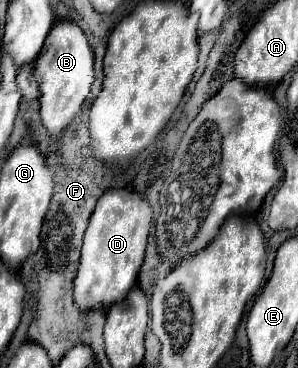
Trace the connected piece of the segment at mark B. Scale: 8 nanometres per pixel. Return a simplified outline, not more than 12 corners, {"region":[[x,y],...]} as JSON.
{"region":[[57,21],[35,61],[41,123],[63,133],[89,95],[93,51]]}

